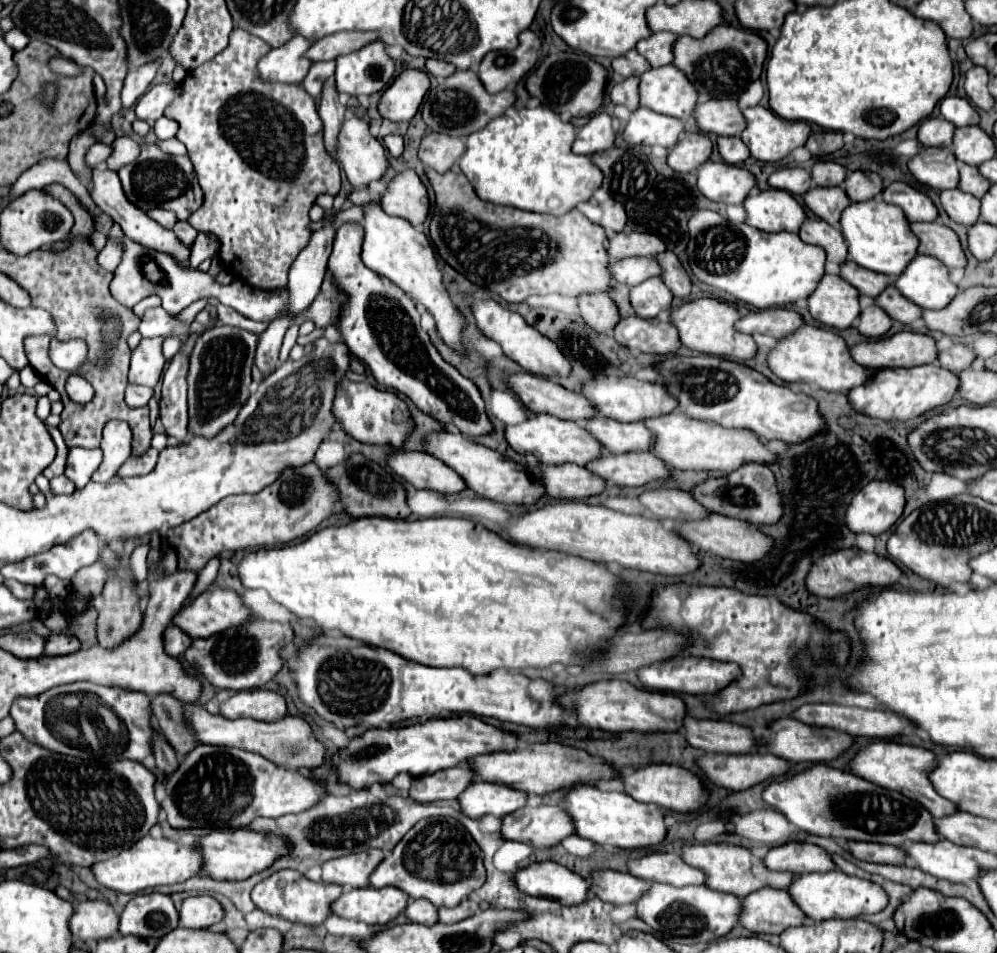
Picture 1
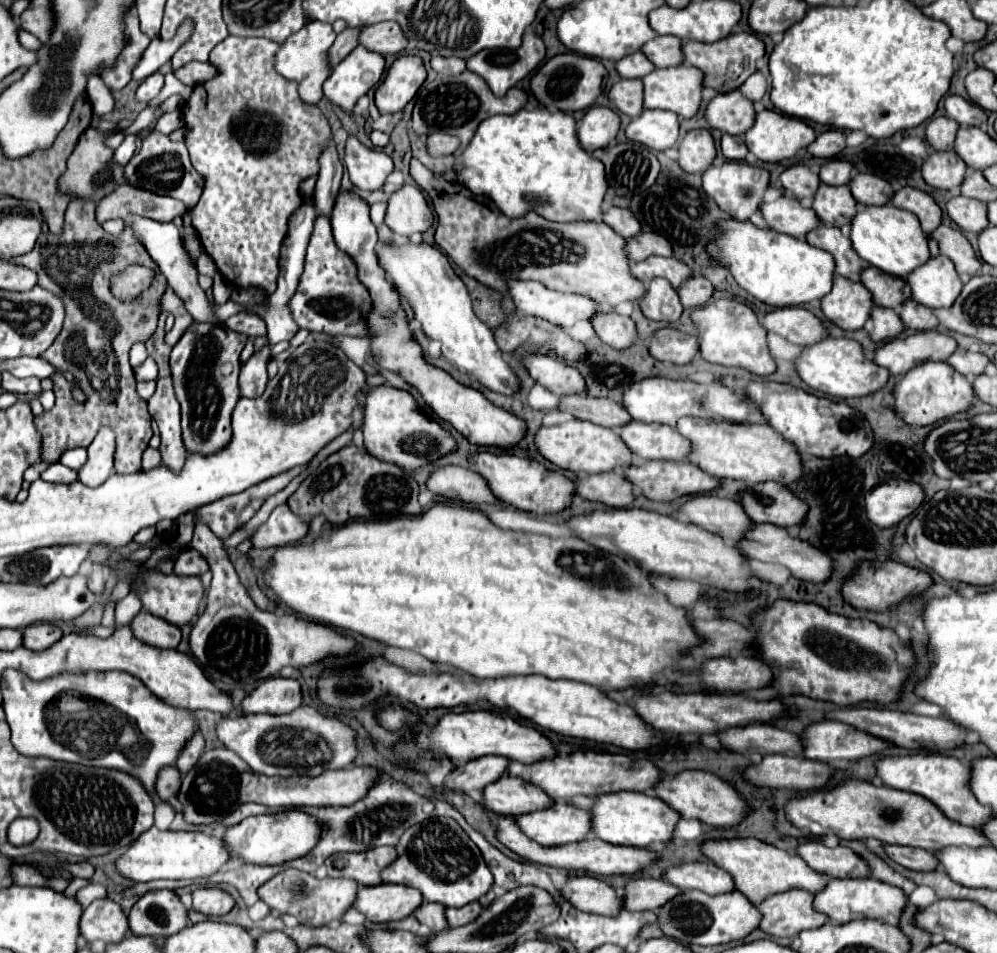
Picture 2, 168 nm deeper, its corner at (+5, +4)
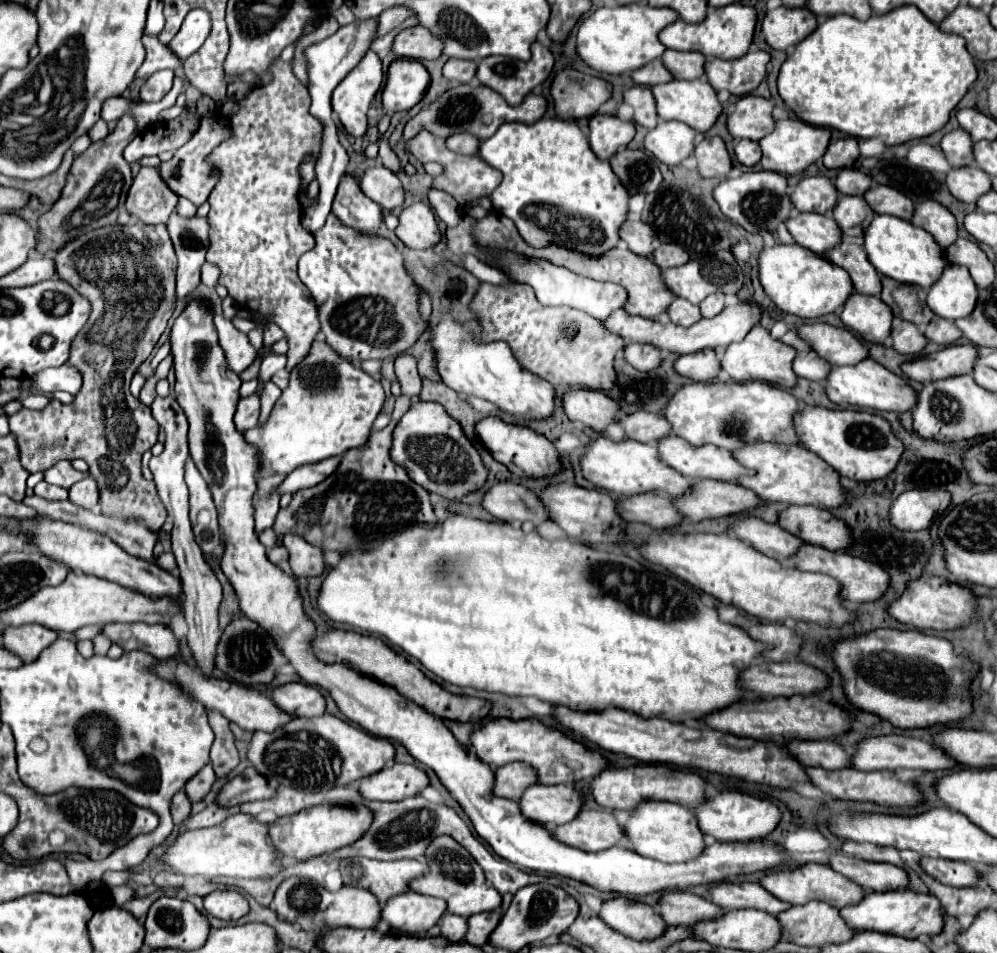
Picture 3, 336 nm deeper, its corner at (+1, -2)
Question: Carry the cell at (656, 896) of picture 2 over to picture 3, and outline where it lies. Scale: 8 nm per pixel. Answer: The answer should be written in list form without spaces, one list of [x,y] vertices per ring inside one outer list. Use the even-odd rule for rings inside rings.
[[[682,890],[676,892],[664,892],[654,910],[662,916],[666,924],[692,924],[692,920],[704,920],[704,916],[720,916],[722,910],[718,910],[716,904],[710,900],[688,894]]]

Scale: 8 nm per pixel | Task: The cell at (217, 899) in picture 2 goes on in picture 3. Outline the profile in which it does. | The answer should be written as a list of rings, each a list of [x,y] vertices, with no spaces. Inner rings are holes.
[[[216,890],[204,896],[204,910],[220,920],[238,920],[248,914],[248,902],[236,890]]]

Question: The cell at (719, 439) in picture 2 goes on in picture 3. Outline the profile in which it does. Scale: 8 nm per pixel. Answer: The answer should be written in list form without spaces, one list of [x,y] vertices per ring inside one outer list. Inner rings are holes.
[[[756,442],[742,444],[732,450],[732,458],[748,470],[754,470],[752,476],[736,478],[736,484],[750,488],[762,500],[784,502],[784,504],[820,504],[822,508],[832,508],[844,500],[844,488],[840,484],[838,472],[834,472],[820,456],[810,452],[800,444],[776,444],[776,442]]]

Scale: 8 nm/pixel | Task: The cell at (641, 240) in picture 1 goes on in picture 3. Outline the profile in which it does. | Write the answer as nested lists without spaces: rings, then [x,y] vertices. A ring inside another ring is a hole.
[[[660,244],[654,252],[652,252],[652,262],[658,268],[672,268],[672,266],[680,266],[688,262],[688,254],[678,246],[678,244]]]

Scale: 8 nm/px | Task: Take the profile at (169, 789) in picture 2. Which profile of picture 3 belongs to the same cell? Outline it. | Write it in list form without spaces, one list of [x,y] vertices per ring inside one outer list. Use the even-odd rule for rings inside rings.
[[[184,790],[176,792],[174,798],[172,798],[172,818],[174,818],[174,824],[182,824],[186,820],[186,816],[190,814],[190,800],[186,796]]]

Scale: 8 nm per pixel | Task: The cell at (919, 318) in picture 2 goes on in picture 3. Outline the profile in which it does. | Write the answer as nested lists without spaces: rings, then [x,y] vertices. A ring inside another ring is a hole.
[[[934,316],[934,318],[928,322],[928,326],[926,326],[926,330],[924,330],[924,336],[926,336],[930,342],[948,346],[948,344],[956,342],[956,340],[962,336],[962,332],[954,326],[954,322],[944,320],[944,318],[940,318],[940,316]]]

